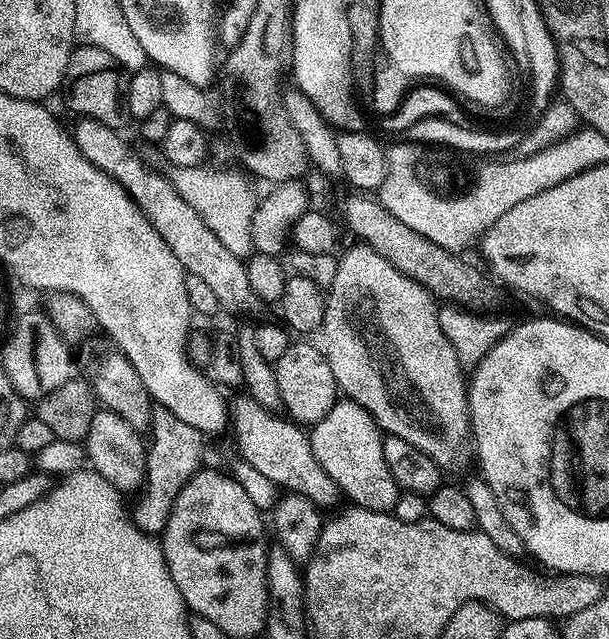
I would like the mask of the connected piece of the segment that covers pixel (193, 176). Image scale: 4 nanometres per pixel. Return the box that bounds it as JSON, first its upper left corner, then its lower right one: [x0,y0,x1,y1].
[170,165,258,260]

